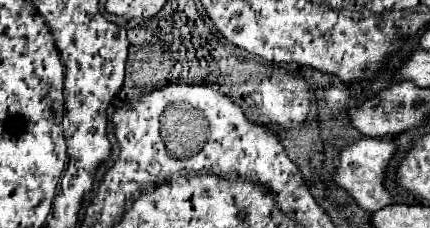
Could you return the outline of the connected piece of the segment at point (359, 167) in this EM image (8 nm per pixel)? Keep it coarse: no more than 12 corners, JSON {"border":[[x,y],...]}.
{"border":[[393,142],[341,148],[333,182],[363,210],[391,204],[383,188]]}

